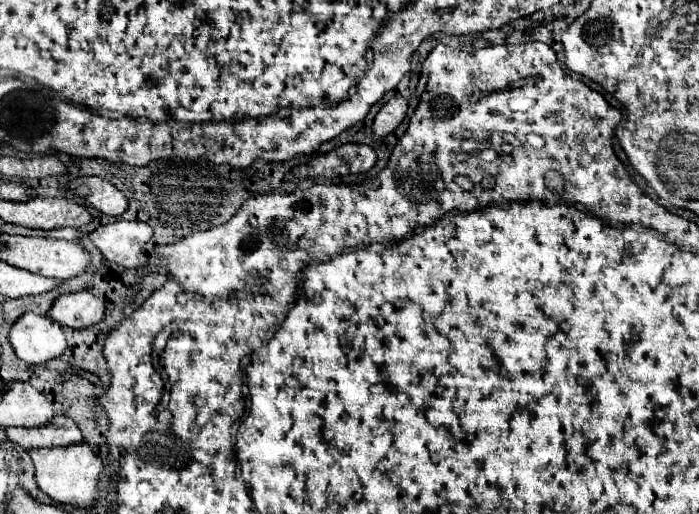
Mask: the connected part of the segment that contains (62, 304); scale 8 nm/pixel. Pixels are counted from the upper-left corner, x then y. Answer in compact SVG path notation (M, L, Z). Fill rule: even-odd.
M89 291L61 295L49 311L49 317L53 321L75 329L99 323L103 315L105 315L105 303L95 295L91 295Z

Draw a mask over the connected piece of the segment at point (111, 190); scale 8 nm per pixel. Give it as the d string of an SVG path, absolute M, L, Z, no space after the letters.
M79 177L71 181L71 191L105 215L119 217L129 207L127 197L113 183L101 177Z

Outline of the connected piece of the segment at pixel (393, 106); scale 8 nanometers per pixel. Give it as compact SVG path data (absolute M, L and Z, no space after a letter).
M399 95L391 97L375 115L375 121L373 121L375 135L379 137L389 135L405 119L405 115L407 115L407 101Z

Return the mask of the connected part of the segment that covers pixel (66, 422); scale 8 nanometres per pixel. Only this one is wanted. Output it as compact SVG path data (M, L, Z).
M57 415L49 425L45 427L7 427L5 429L9 439L17 445L21 445L25 451L35 447L61 447L61 445L77 445L83 443L85 437L79 431L77 423L71 417Z

